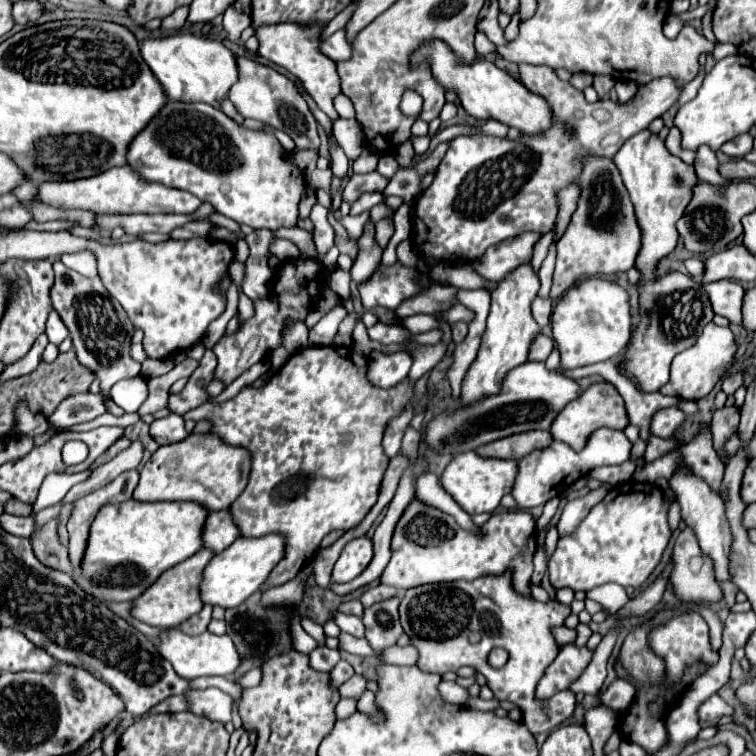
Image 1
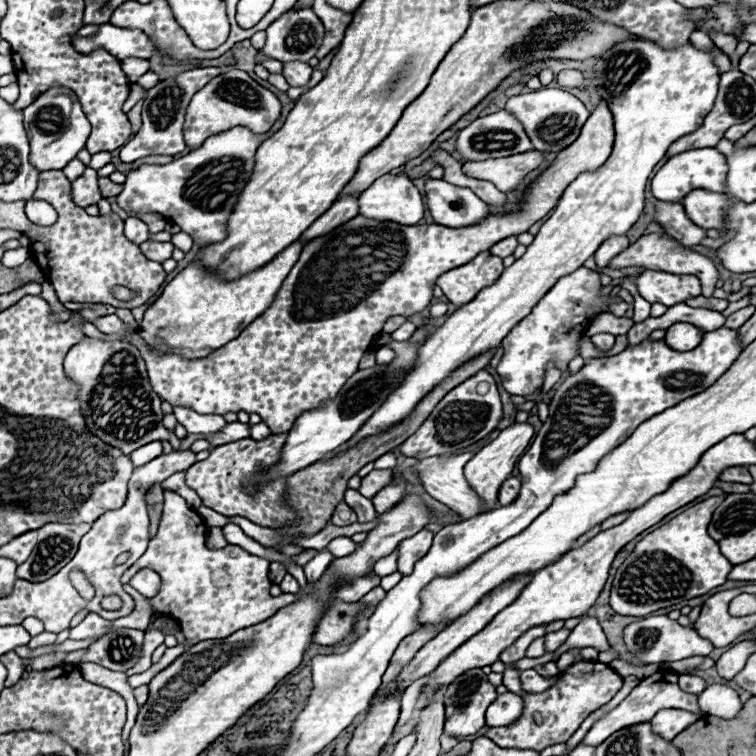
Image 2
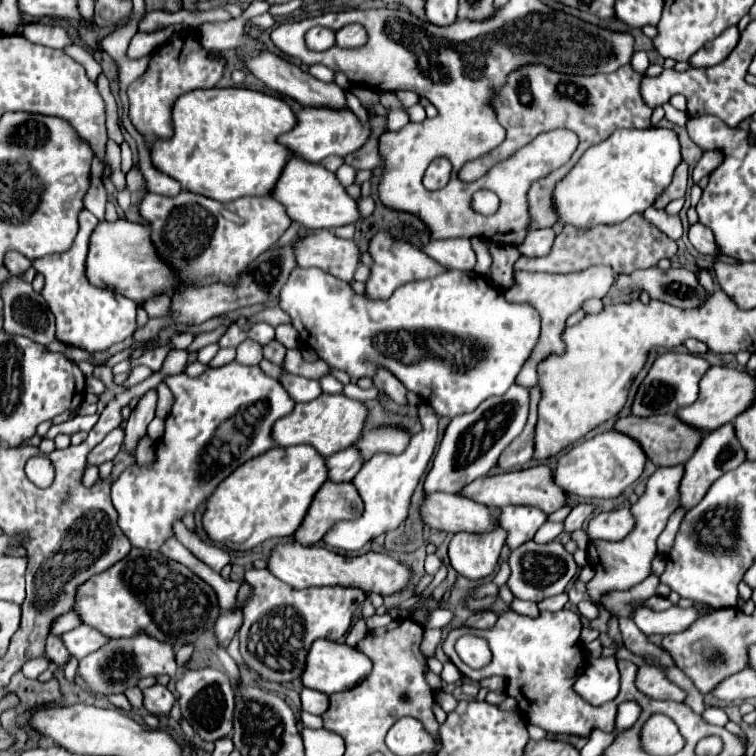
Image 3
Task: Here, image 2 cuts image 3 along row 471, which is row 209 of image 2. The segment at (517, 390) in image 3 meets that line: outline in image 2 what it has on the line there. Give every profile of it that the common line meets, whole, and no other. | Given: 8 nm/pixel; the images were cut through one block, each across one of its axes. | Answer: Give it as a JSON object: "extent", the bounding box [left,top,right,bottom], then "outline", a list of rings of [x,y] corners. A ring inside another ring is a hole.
{"extent":[426,180,490,228],"outline":[[[444,180],[426,182],[426,200],[434,222],[450,228],[474,226],[490,216],[490,206],[470,188],[460,188]]]}

